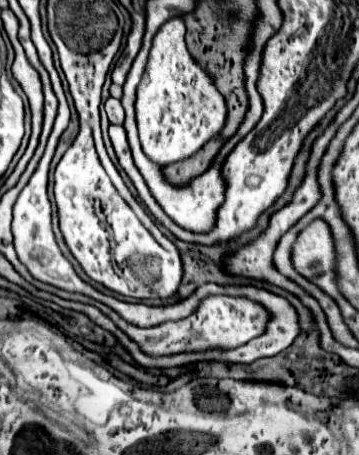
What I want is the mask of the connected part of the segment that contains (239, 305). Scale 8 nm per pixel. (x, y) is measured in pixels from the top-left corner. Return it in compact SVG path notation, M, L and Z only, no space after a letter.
M54 289L54 293L64 299L70 299L70 301L80 301L80 303L98 307L106 317L110 317L116 323L116 327L120 327L134 343L138 343L142 353L146 353L150 357L178 355L178 353L190 353L190 351L208 351L208 349L224 349L224 351L234 349L234 347L240 347L240 345L248 343L250 339L262 335L264 327L268 323L268 311L264 307L260 307L258 303L252 303L250 299L244 299L244 297L212 295L212 297L204 299L204 303L198 307L198 311L194 315L190 315L188 319L174 321L174 323L168 321L168 323L162 323L160 327L140 329L140 327L132 327L130 323L124 323L124 319L120 319L110 307L96 303L94 299L88 299L84 295L76 295L76 293L66 293L60 289Z

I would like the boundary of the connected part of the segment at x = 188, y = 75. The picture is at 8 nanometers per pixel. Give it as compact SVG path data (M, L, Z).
M170 19L166 25L160 27L156 37L152 39L152 49L148 55L146 71L138 85L136 119L138 119L138 133L140 133L142 149L154 163L162 167L194 155L198 149L202 149L202 143L214 139L226 123L224 99L216 91L210 75L204 73L200 65L196 65L196 61L190 57L186 43L184 43L184 33L186 33L186 27L182 19Z

